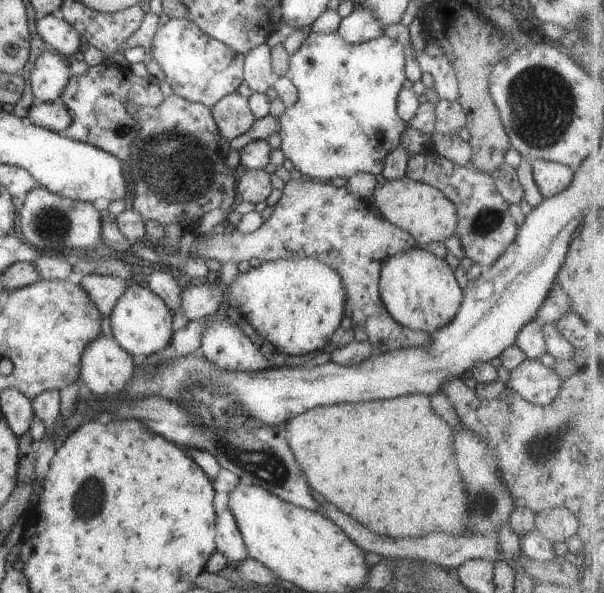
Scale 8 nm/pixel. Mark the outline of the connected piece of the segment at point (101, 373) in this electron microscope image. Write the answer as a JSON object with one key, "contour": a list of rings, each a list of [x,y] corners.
{"contour":[[[101,334],[85,348],[80,360],[80,375],[85,389],[99,396],[114,396],[130,384],[135,359],[116,342]]]}

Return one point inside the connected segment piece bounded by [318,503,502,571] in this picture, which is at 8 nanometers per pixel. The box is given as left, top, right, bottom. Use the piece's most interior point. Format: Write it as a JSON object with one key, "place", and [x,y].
{"place":[448,551]}

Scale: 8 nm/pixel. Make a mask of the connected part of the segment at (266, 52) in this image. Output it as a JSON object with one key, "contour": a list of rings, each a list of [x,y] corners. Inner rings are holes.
{"contour":[[[267,42],[245,54],[243,80],[252,92],[265,93],[276,79],[271,65],[271,46]]]}

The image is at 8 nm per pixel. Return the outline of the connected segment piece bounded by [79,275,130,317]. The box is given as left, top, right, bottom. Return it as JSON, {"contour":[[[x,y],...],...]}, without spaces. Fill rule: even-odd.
{"contour":[[[84,275],[79,285],[85,288],[98,310],[101,310],[101,313],[108,317],[118,299],[130,286],[130,282],[114,275]]]}

